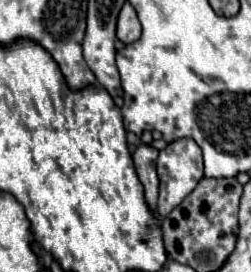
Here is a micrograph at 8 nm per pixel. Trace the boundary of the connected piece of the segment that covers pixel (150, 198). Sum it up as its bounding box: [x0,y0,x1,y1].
[134,145,158,211]

